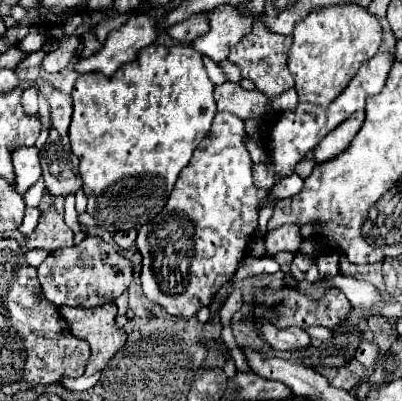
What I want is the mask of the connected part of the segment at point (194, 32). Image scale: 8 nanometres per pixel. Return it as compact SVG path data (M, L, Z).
M190 17L190 19L166 29L166 33L178 43L192 43L196 37L204 35L206 29L208 29L208 17Z

